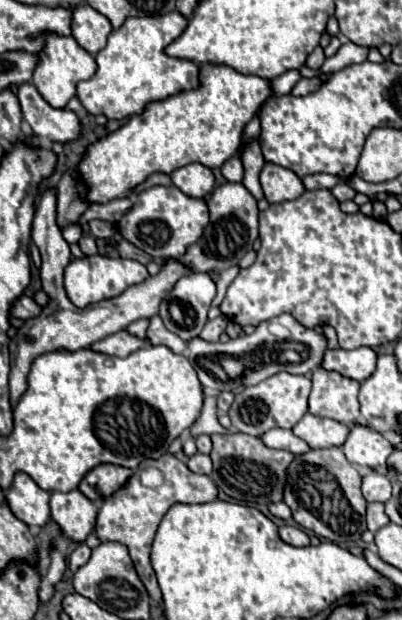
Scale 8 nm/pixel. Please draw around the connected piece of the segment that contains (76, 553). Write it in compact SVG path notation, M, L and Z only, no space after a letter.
M81 542L69 556L69 568L75 572L79 566L83 566L89 560L89 556L91 556L91 548L85 542Z

